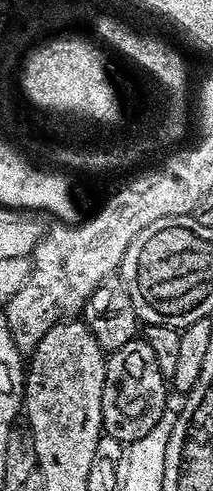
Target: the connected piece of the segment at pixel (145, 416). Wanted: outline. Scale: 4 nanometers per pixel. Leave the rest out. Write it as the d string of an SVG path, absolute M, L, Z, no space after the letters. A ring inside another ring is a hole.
M144 337L127 341L121 348L115 349L105 361L105 384L101 402L101 426L104 434L119 440L122 445L130 445L150 433L167 408L165 387L167 391L167 376L159 373L159 364L155 361L155 353L151 350L151 345L147 345Z

